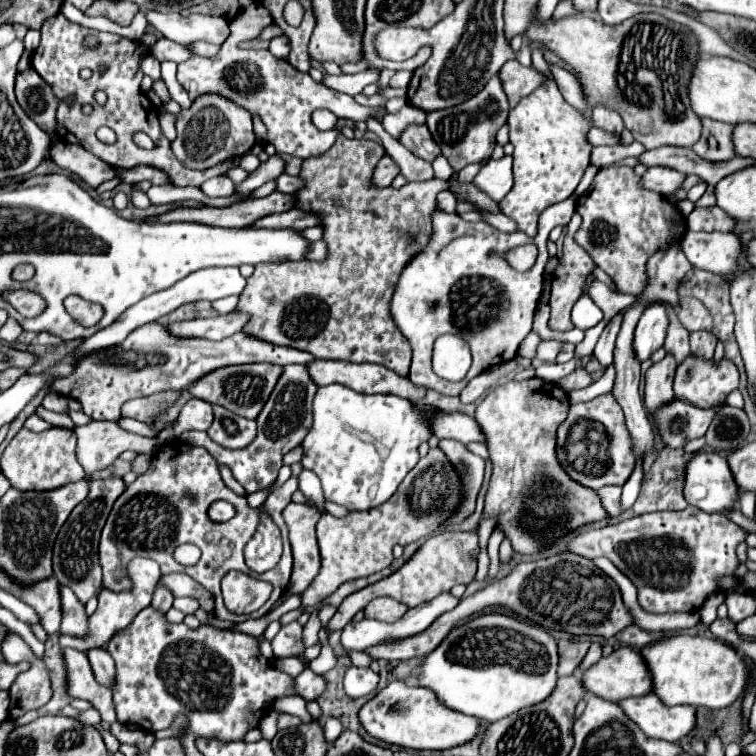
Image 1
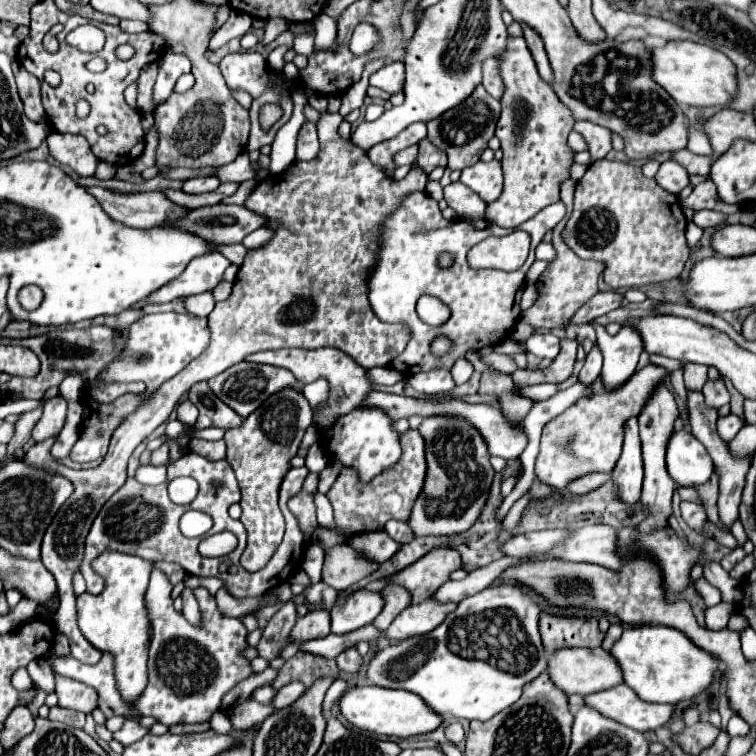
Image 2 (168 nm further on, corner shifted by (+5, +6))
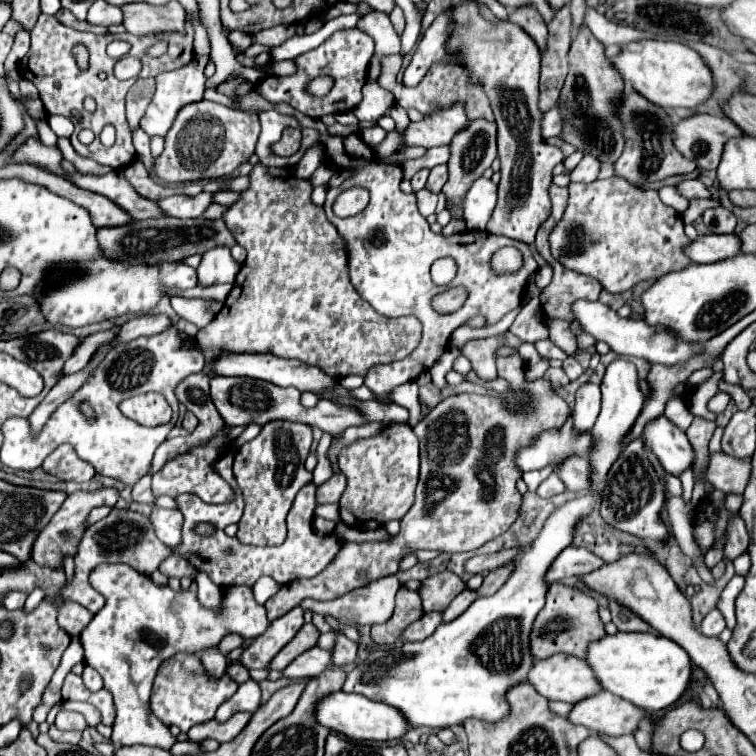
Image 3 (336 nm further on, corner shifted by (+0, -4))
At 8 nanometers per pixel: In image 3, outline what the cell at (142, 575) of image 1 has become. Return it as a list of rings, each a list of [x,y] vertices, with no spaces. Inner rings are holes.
[[[101,564],[91,572],[89,580],[93,584],[93,588],[105,596],[105,606],[101,608],[101,612],[97,612],[93,616],[93,620],[81,632],[79,640],[85,648],[85,662],[101,674],[105,688],[113,694],[117,718],[113,722],[111,742],[115,746],[145,744],[145,746],[157,746],[163,750],[171,750],[171,746],[177,742],[177,738],[169,732],[169,728],[163,722],[159,722],[151,714],[151,708],[149,708],[149,694],[151,694],[151,686],[153,686],[157,668],[161,666],[161,662],[173,658],[173,654],[181,654],[181,652],[197,654],[205,648],[213,648],[227,634],[239,634],[243,640],[261,636],[269,626],[265,606],[255,602],[253,590],[249,586],[229,586],[229,588],[223,588],[221,610],[213,612],[199,604],[195,590],[185,590],[185,600],[183,600],[169,586],[157,586],[149,576],[139,574],[137,570],[133,570],[127,564]]]

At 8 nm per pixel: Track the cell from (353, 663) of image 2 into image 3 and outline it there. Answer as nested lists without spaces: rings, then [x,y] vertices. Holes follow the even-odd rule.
[[[337,632],[335,634],[335,646],[333,646],[333,654],[331,654],[331,660],[333,660],[333,666],[349,666],[355,662],[355,656],[357,656],[357,642],[349,640],[345,634]]]

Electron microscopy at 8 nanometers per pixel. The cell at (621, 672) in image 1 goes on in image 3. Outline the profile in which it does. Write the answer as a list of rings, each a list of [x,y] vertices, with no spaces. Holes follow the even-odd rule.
[[[569,654],[535,660],[533,670],[529,670],[529,684],[547,700],[569,704],[577,704],[579,700],[589,698],[589,694],[601,690],[587,662]]]

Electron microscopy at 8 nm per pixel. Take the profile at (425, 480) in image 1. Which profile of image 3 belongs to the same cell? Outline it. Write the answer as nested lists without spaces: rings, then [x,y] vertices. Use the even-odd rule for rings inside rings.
[[[387,424],[377,436],[355,440],[337,456],[339,470],[347,476],[347,488],[339,500],[341,520],[355,528],[379,528],[387,520],[401,518],[413,504],[419,478],[419,442],[409,424]]]

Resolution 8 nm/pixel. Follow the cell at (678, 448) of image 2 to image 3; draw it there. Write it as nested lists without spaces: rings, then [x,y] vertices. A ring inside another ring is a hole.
[[[665,416],[647,422],[641,432],[641,440],[645,450],[653,452],[669,474],[681,476],[681,472],[693,464],[693,448],[685,432],[671,424]]]

